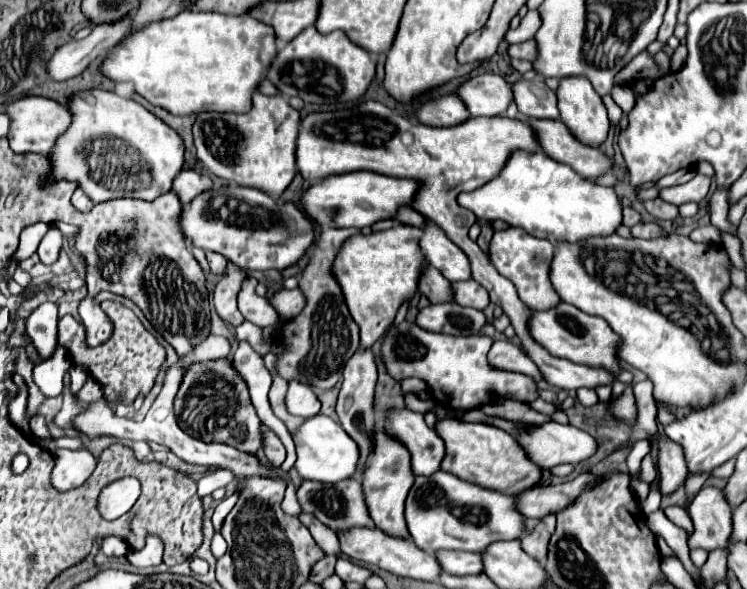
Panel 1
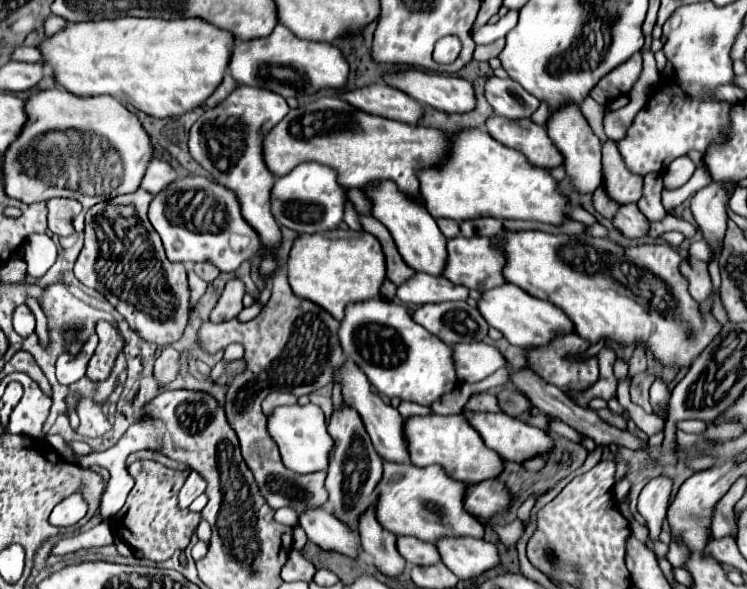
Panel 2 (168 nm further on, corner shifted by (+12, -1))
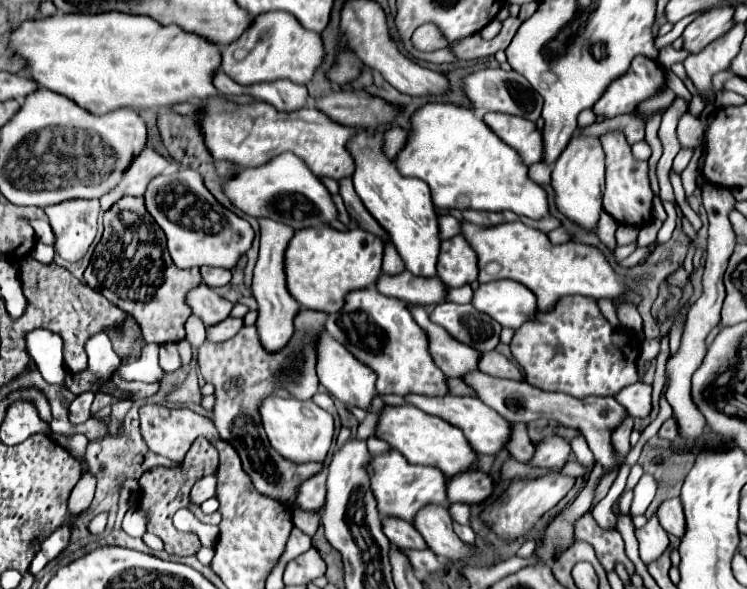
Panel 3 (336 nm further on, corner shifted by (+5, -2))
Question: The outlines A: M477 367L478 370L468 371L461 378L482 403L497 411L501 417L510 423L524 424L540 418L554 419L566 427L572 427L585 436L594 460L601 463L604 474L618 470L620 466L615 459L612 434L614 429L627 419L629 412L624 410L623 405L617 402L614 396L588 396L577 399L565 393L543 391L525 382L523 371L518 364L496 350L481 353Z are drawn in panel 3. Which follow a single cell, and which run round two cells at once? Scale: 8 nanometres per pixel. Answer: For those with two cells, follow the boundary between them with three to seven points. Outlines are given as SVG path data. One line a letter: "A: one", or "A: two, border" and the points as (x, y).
A: two, border (477, 370), (487, 372), (496, 377), (514, 380), (522, 379)

